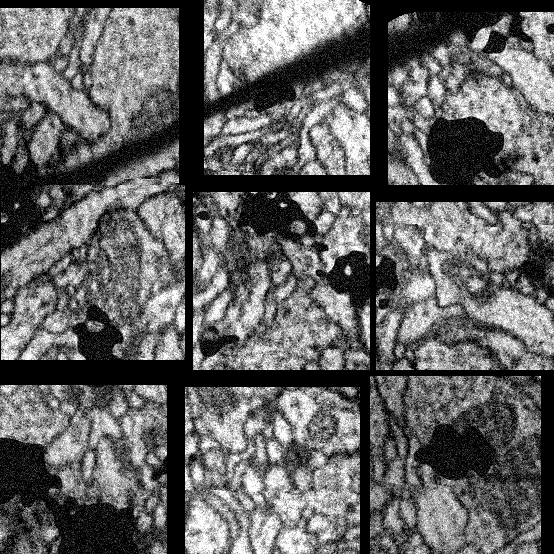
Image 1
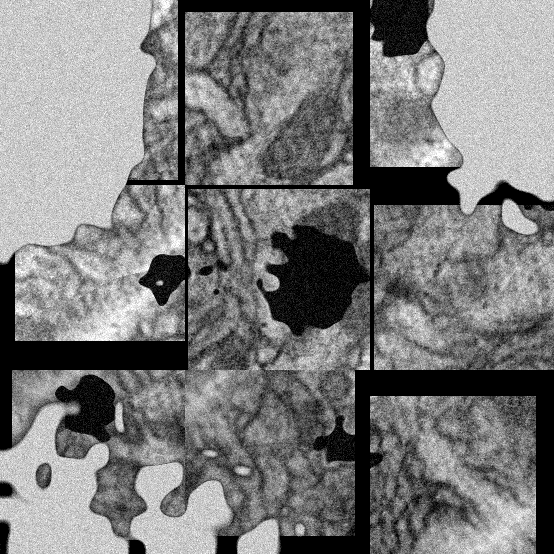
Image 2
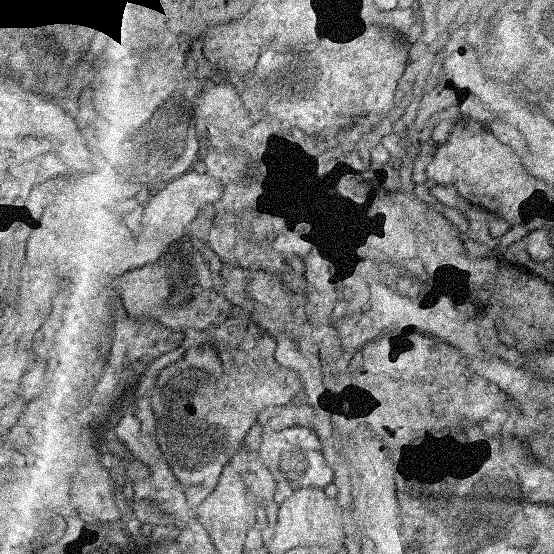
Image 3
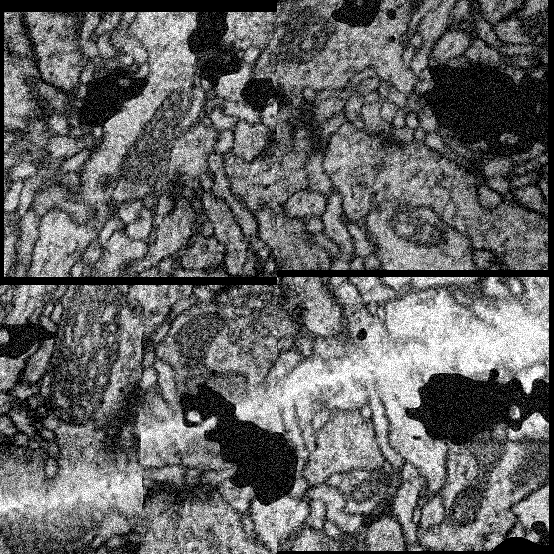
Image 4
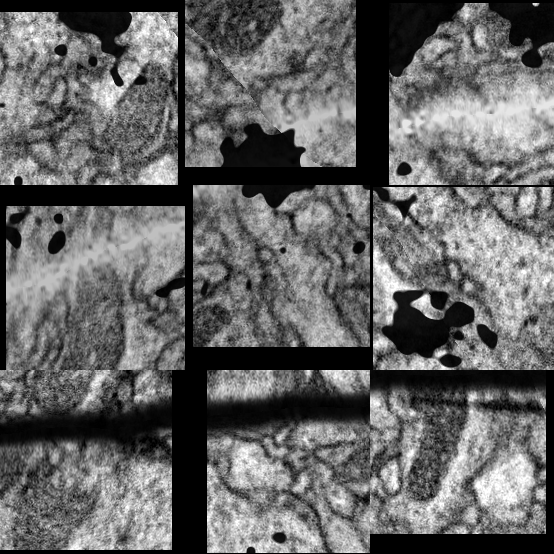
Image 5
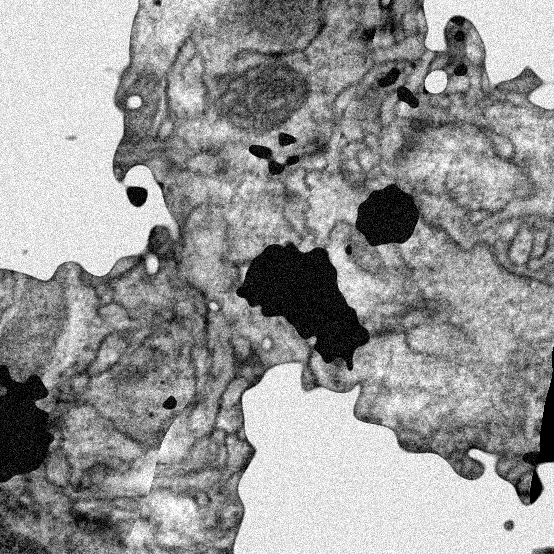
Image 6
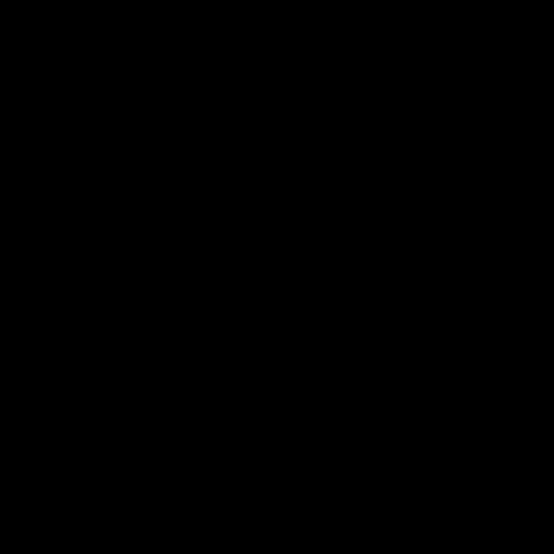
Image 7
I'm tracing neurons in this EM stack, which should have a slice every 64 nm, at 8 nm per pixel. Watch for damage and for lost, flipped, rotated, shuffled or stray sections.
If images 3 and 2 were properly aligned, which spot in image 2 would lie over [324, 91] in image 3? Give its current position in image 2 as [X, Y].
[505, 296]

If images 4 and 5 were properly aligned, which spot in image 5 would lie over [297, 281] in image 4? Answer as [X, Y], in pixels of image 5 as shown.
[302, 288]

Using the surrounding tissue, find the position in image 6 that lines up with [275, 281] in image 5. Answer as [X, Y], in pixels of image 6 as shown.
[217, 329]

